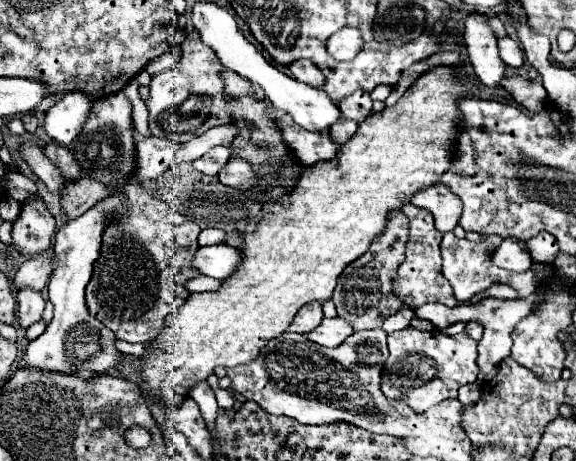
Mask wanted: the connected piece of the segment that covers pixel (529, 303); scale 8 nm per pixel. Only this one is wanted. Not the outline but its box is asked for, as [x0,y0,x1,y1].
[416,290,544,383]

